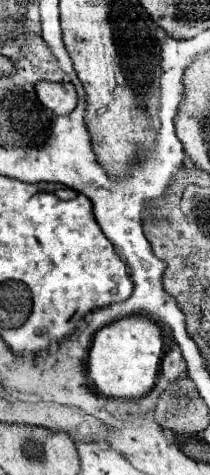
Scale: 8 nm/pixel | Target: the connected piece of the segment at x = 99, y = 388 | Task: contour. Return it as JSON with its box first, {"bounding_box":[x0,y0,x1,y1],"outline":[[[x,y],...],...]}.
{"bounding_box":[88,316,162,398],"outline":[[[126,316],[98,330],[88,354],[88,378],[94,390],[106,398],[142,398],[154,388],[162,358],[160,328],[146,316]]]}

